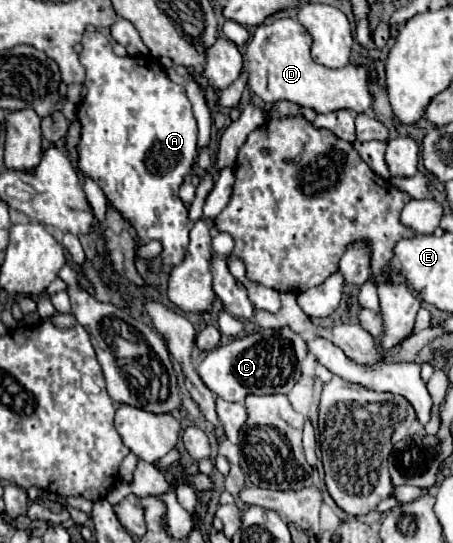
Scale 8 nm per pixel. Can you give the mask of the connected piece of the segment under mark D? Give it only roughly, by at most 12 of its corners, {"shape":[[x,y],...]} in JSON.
{"shape":[[267,19],[245,45],[263,103],[317,113],[373,105],[369,69],[311,59],[311,35]]}

